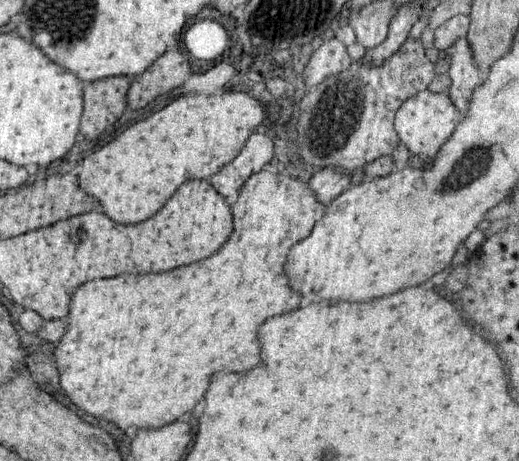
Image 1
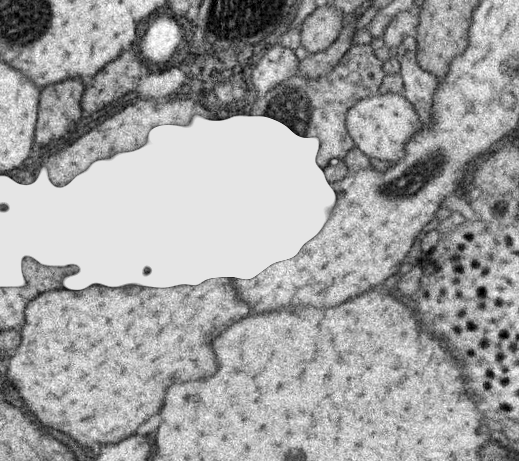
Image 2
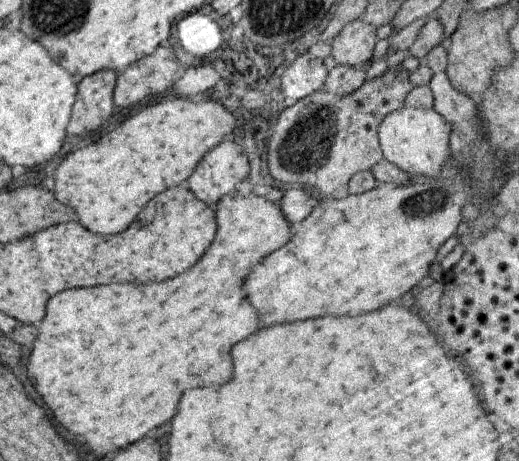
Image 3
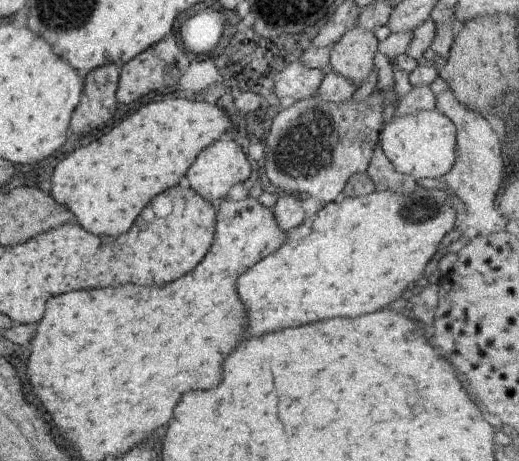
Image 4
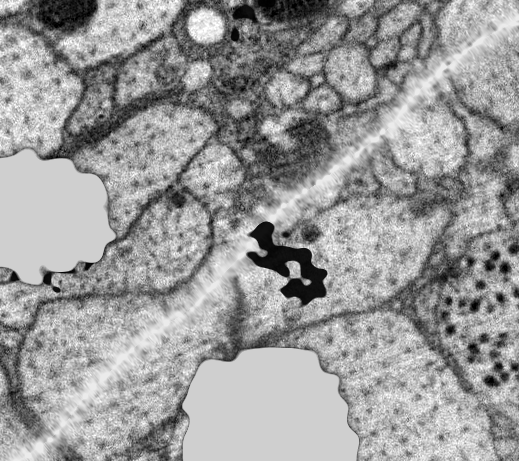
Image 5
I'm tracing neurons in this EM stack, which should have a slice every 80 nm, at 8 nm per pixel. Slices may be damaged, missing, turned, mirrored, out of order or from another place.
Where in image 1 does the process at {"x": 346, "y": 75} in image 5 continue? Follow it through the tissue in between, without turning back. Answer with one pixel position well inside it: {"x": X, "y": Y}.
{"x": 370, "y": 22}

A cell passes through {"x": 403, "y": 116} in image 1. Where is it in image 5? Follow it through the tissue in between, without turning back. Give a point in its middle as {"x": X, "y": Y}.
{"x": 431, "y": 144}

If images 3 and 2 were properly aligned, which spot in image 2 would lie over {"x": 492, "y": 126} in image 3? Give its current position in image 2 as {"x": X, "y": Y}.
{"x": 462, "y": 113}

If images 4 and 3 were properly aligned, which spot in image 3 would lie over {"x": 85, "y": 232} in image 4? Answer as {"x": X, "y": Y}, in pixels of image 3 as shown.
{"x": 85, "y": 232}

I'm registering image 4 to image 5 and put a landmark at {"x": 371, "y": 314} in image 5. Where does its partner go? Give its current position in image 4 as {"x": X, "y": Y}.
{"x": 366, "y": 318}

